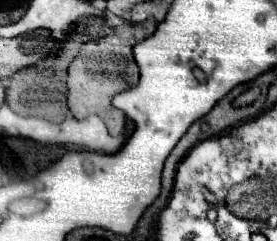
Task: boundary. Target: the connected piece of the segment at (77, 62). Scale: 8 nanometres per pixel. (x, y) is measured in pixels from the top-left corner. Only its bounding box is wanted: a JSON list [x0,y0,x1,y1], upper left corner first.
[68,18,156,136]

